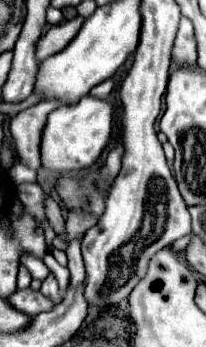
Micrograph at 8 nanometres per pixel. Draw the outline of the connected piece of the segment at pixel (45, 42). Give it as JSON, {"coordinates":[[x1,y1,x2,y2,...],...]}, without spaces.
{"coordinates":[[75,17,71,21,61,21,59,25,49,27,49,31,45,35,41,35,41,39,35,45,35,59,43,61,43,59,59,53,61,49,65,49,67,43,77,35,81,23,83,23,83,19]]}

